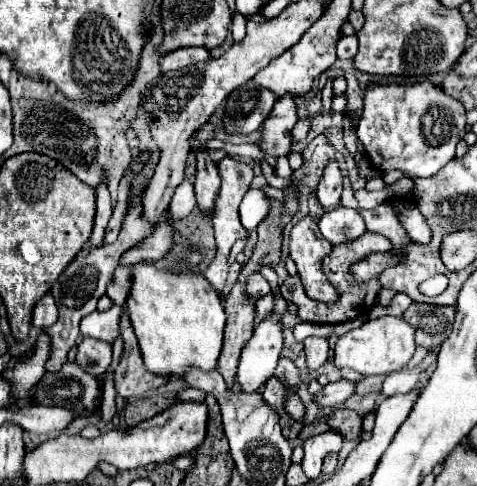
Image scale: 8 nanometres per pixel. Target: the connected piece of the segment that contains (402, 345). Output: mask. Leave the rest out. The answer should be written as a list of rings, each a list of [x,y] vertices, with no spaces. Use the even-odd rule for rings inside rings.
[[[380,317],[374,321],[366,321],[360,327],[342,335],[334,349],[334,363],[338,369],[350,367],[362,375],[388,375],[392,371],[404,369],[412,359],[414,349],[414,331],[404,319]]]

